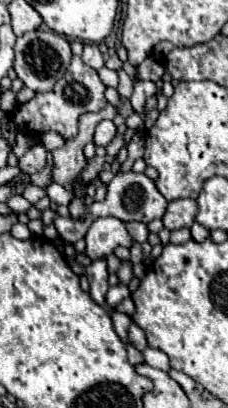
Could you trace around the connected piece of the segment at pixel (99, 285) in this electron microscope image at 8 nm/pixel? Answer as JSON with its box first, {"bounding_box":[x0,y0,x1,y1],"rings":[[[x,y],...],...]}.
{"bounding_box":[85,258,109,306],"rings":[[[105,258],[93,260],[93,262],[87,266],[85,276],[87,276],[89,282],[91,282],[91,296],[93,296],[93,300],[95,300],[97,304],[105,306],[105,292],[107,292],[107,288],[109,288],[109,284],[107,284],[107,276],[109,276],[109,274],[107,274],[107,262],[105,262]]]}

